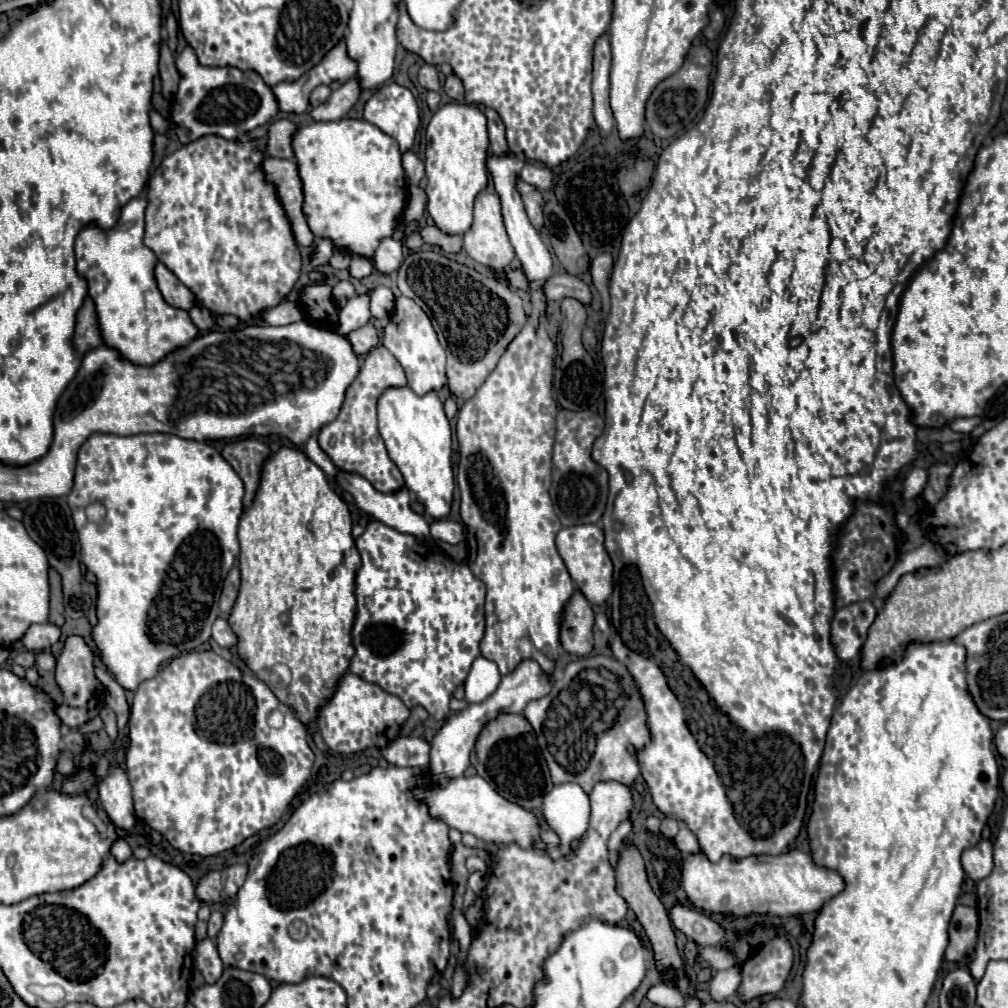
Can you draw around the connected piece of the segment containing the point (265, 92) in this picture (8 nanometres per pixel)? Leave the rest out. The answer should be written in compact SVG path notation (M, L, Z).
M185 46L185 50L177 54L175 64L183 78L175 94L171 118L177 124L177 136L183 144L209 134L221 136L225 140L237 140L245 132L267 124L279 112L271 86L267 86L263 78L253 70L239 70L233 66L203 66L199 64L197 54L191 46Z

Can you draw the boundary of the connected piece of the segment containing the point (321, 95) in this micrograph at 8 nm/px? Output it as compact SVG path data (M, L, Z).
M317 86L317 88L311 92L311 106L315 108L317 104L325 102L325 100L329 98L329 94L331 94L331 88L329 88L329 86Z

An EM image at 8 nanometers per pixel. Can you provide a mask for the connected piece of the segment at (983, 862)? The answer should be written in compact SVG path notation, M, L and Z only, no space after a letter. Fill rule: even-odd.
M981 840L977 846L967 848L961 856L965 874L971 880L983 880L993 870L993 846L989 840Z

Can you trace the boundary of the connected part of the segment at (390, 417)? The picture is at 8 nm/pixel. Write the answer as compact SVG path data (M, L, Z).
M409 386L385 388L377 400L379 432L385 440L391 460L405 478L405 486L425 506L427 516L441 520L451 510L453 500L453 468L451 468L451 426L443 412L437 392L417 396Z

